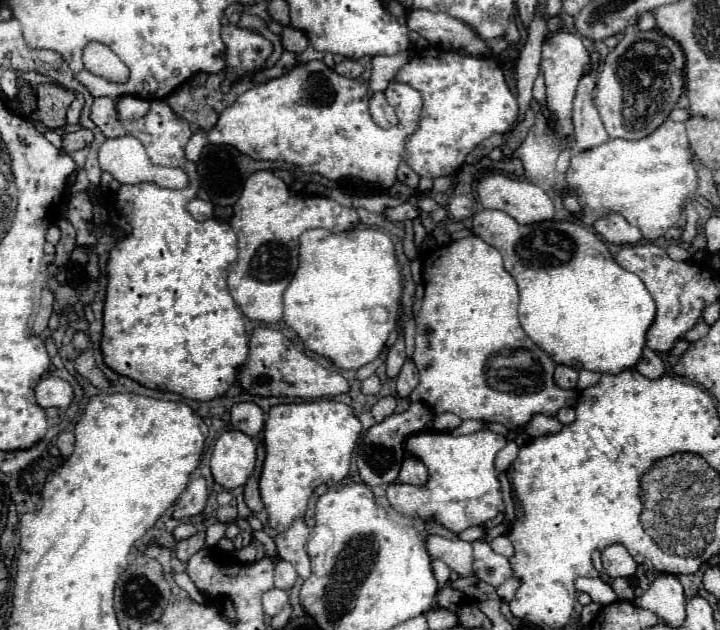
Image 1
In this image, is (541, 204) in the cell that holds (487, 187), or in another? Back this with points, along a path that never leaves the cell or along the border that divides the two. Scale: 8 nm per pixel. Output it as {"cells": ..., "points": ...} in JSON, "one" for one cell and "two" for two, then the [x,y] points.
{"cells":"one","points":[[515,191]]}

